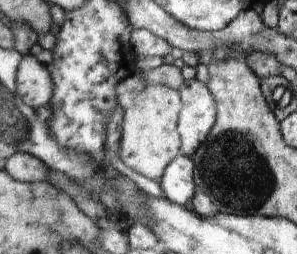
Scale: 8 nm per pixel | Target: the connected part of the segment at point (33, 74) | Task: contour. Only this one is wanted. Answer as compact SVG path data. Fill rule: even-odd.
M27 54L18 68L16 92L21 100L32 109L48 106L53 100L53 77L47 65Z

